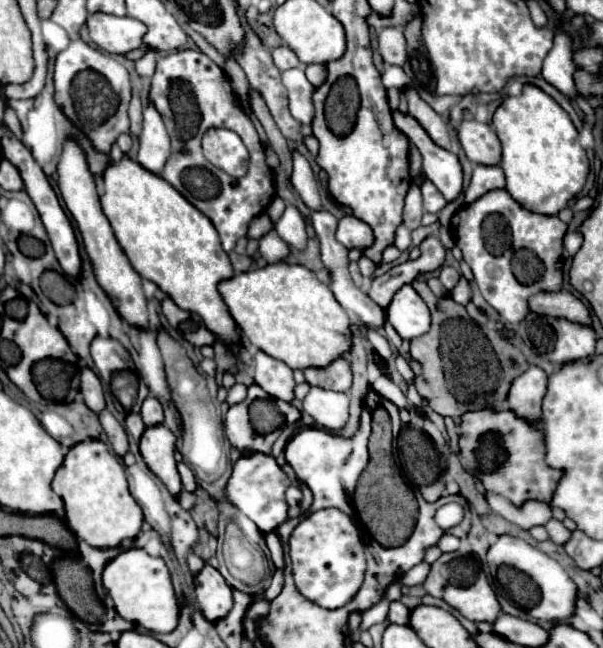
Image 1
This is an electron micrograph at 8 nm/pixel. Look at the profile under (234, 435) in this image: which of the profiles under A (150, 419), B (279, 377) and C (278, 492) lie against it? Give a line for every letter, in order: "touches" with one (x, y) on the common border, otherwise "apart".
A: apart
B: touches (263, 390)
C: touches (258, 452)

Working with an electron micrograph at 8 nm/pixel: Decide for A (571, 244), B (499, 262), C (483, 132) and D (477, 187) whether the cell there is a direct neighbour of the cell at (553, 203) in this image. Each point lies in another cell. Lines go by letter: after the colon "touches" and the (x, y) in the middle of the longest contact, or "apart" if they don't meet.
A: apart
B: touches (527, 208)
C: touches (498, 140)
D: touches (504, 175)

